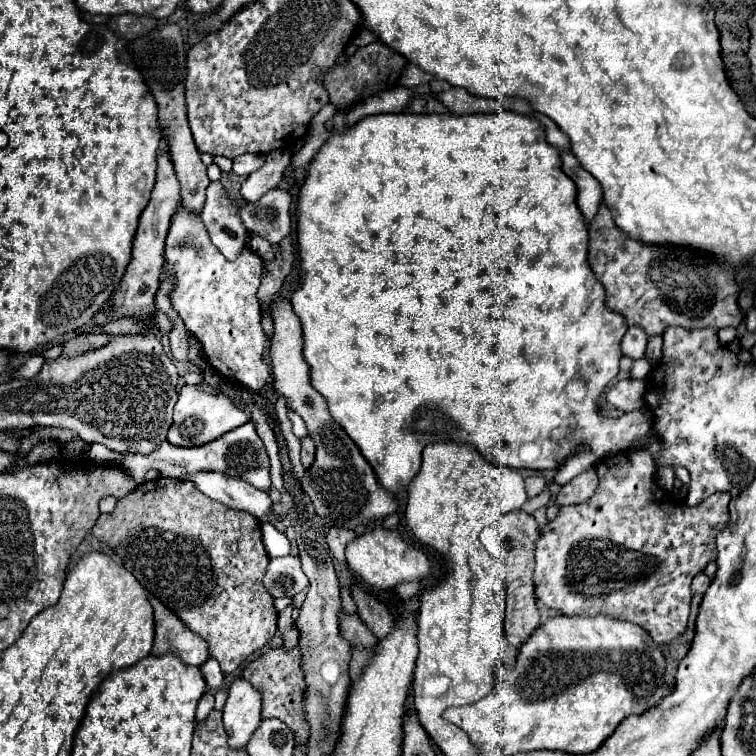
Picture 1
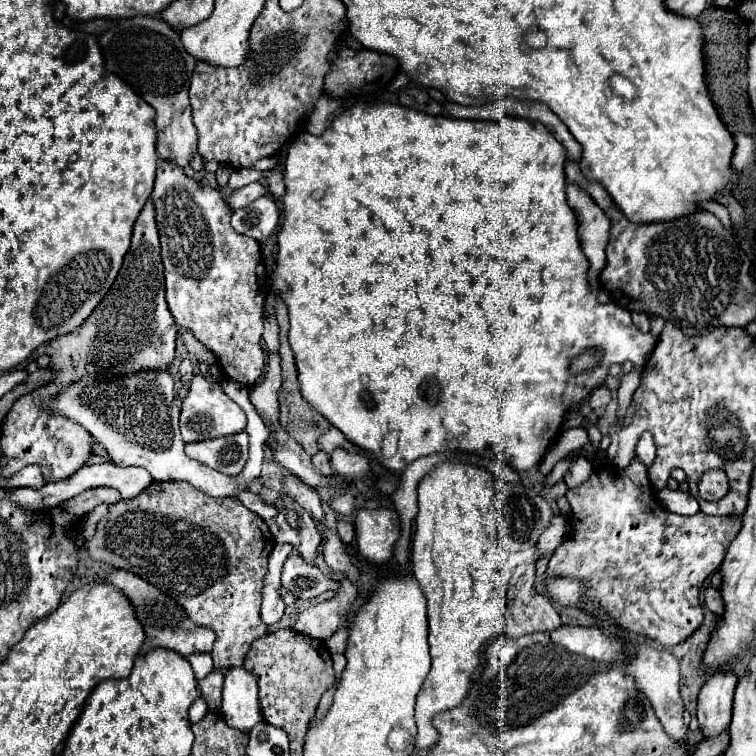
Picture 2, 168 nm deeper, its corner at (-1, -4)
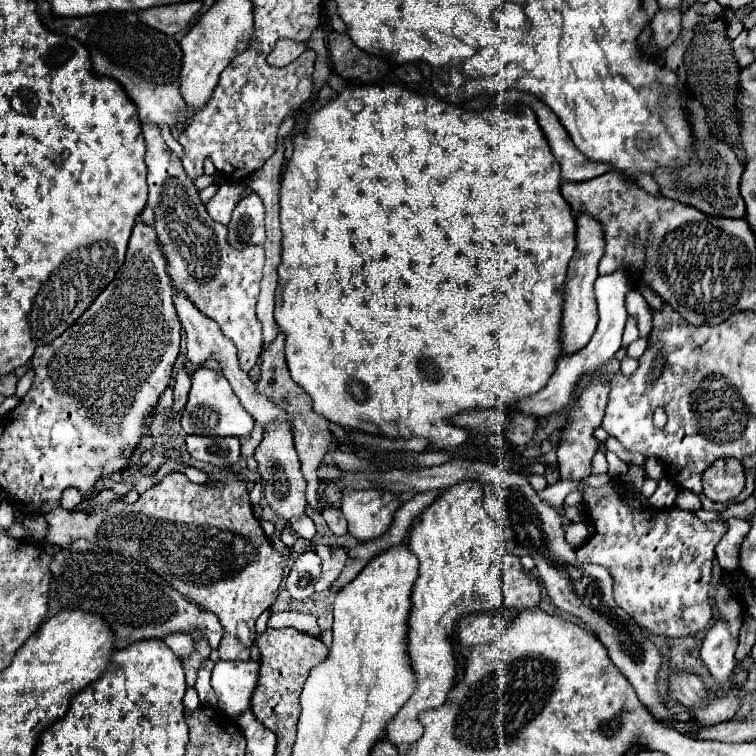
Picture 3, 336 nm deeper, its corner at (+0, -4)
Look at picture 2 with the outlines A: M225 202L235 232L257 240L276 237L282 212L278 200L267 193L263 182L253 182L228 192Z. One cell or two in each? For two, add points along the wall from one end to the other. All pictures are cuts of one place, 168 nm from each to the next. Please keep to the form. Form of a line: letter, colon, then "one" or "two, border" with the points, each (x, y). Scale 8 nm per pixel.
A: two, border (267, 194), (257, 197), (231, 213)

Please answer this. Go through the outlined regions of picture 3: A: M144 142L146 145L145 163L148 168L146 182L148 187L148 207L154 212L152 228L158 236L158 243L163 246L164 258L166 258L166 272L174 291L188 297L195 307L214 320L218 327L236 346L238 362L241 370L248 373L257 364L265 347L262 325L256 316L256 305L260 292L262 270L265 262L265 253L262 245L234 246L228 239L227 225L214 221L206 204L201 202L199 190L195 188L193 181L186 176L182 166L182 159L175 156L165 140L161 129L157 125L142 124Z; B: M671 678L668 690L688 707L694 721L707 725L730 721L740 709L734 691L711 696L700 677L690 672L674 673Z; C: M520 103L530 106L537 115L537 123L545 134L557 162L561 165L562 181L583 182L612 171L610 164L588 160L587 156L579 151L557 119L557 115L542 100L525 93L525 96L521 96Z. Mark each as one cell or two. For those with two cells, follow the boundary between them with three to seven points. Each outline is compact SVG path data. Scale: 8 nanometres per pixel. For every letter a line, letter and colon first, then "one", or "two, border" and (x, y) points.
A: one
B: one
C: one

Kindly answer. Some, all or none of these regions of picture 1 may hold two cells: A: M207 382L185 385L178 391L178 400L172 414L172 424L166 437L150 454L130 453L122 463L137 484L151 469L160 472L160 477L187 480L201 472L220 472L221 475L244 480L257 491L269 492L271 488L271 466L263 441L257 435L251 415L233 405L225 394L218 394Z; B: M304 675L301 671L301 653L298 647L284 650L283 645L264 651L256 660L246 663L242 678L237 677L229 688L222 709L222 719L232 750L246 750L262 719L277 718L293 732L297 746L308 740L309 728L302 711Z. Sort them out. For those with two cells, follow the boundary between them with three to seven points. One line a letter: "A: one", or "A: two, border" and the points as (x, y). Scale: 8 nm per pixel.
A: two, border (249, 421), (200, 446), (181, 447), (164, 440)
B: two, border (242, 678), (260, 694), (262, 718)

